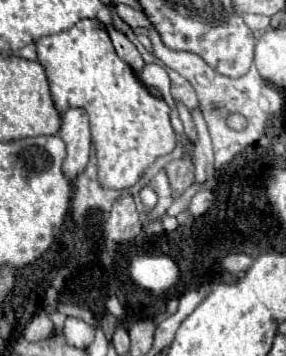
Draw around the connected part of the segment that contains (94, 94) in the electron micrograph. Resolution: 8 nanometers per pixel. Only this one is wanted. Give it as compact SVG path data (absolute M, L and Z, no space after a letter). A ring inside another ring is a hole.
M80 20L74 28L44 36L36 42L38 62L44 66L54 104L60 112L80 106L90 116L92 142L98 150L98 174L106 188L128 188L162 154L174 150L170 108L142 86L132 68L118 58L108 30L100 20Z

